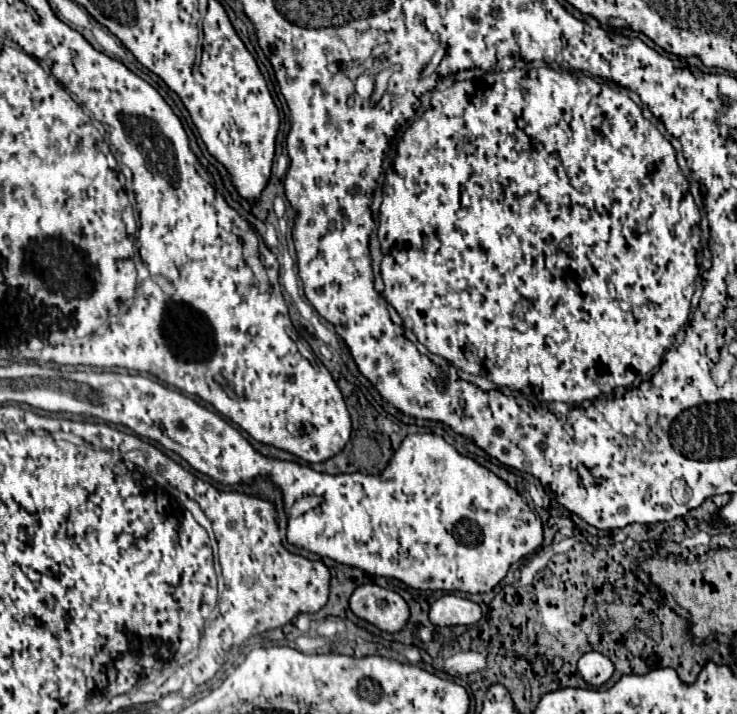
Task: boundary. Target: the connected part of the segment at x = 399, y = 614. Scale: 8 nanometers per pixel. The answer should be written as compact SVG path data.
M372 582L360 584L350 596L350 610L360 618L370 622L382 632L400 632L408 618L410 610L404 598L392 590L380 588Z

